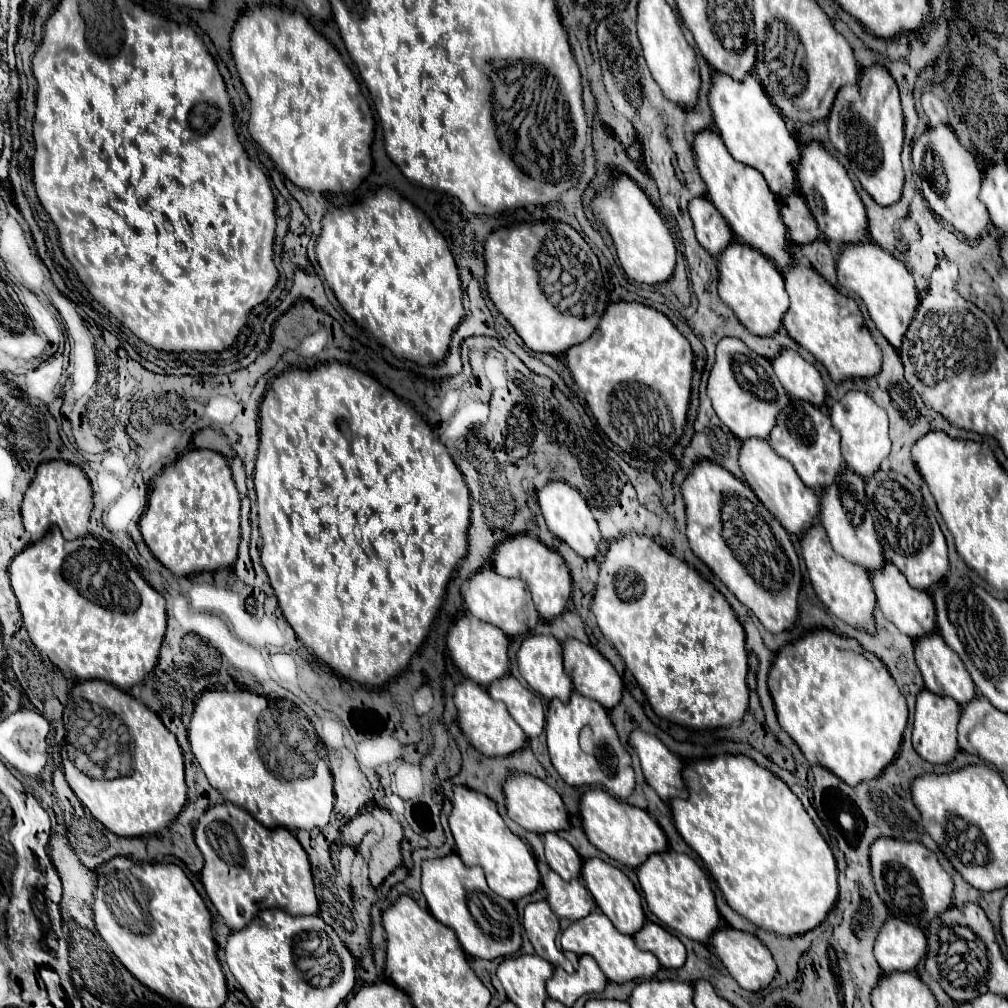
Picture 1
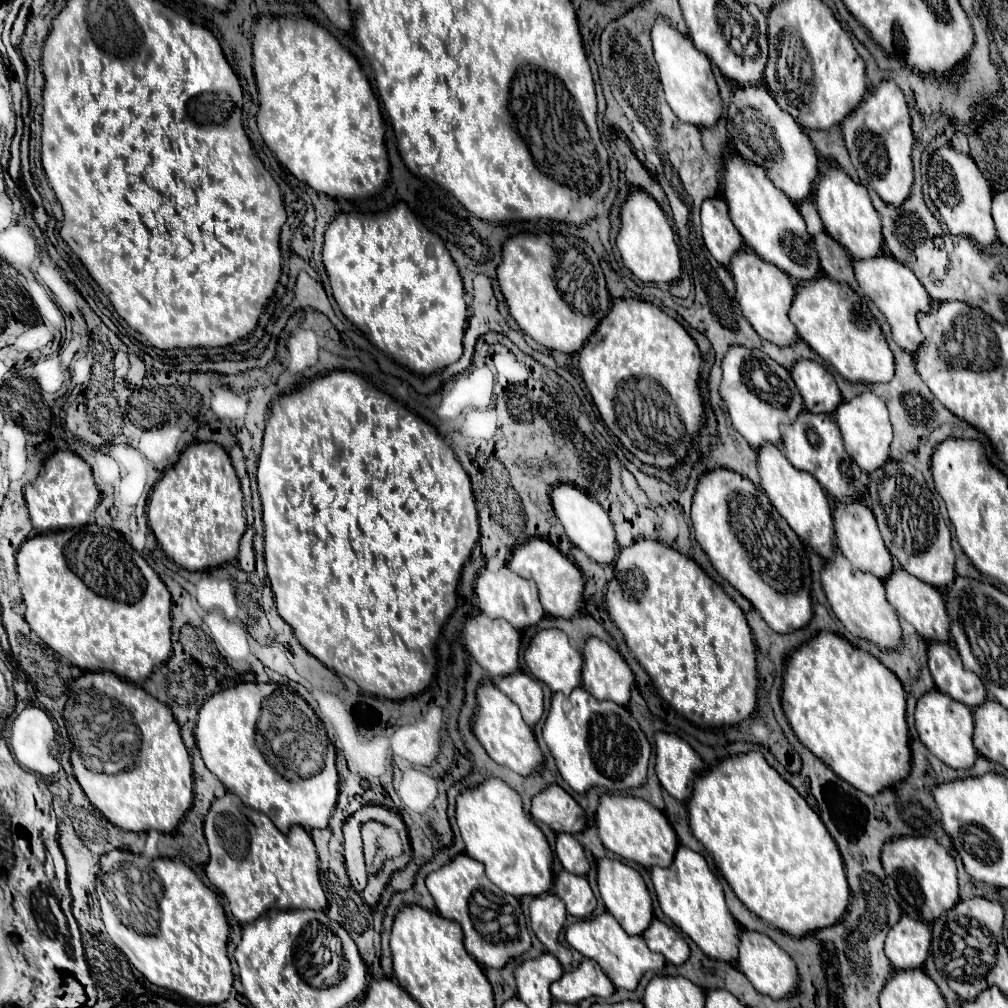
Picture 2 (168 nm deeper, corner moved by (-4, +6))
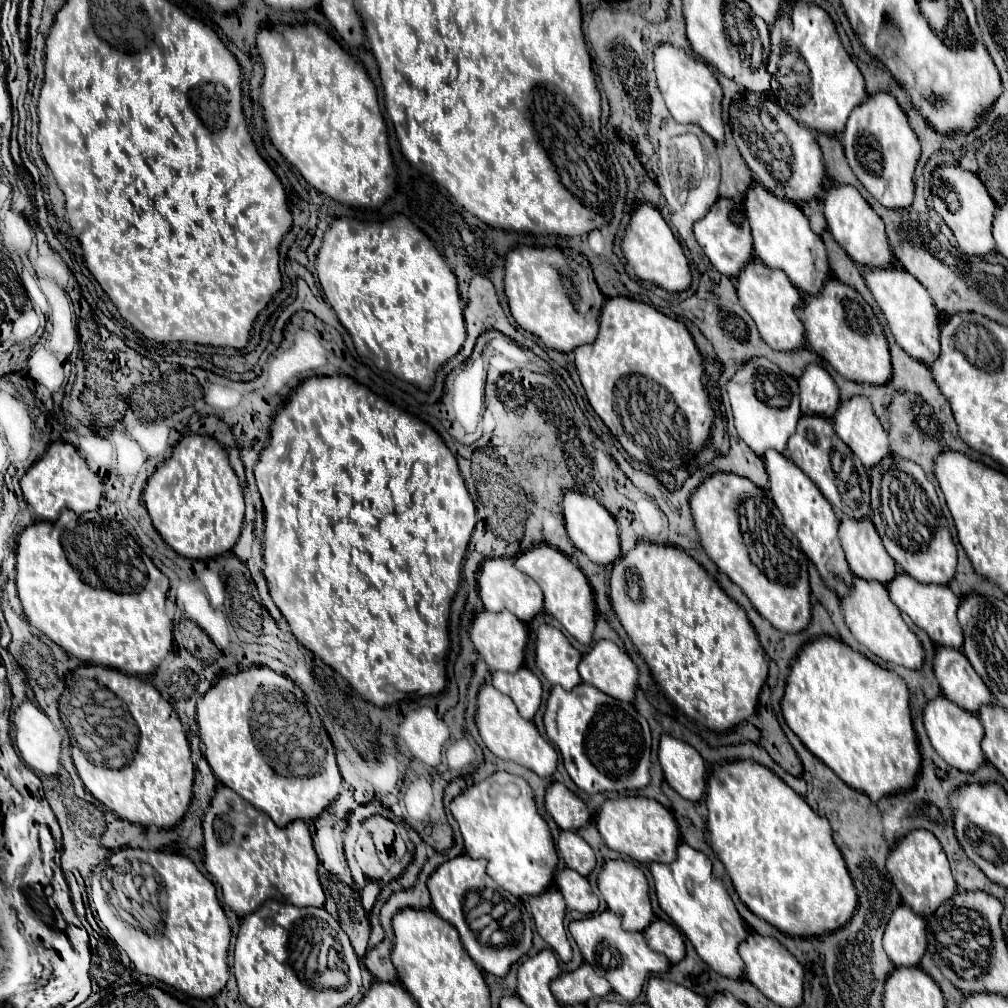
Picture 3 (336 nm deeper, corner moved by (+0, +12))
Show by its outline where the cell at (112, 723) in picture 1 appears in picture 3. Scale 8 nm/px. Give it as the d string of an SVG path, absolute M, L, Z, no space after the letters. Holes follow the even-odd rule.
M80 666L66 676L66 690L60 698L60 718L70 734L72 760L84 786L108 810L128 822L158 828L172 828L186 814L194 782L190 744L176 710L150 682L106 666Z

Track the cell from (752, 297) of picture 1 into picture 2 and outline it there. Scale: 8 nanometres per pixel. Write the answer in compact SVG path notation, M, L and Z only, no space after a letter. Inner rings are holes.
M748 248L738 250L732 256L730 274L736 284L736 300L740 304L740 310L744 314L744 318L752 324L752 328L764 340L778 344L778 346L788 346L788 344L796 342L796 338L798 338L796 328L788 320L788 310L790 310L790 304L796 294L796 288L794 288L794 282L790 280L790 276L786 272L782 272L780 268L774 268L772 264L762 260L756 252L752 252Z

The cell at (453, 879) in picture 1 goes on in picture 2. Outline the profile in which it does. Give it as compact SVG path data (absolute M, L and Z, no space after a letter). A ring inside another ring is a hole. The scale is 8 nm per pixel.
M458 854L442 868L430 872L426 886L440 914L448 920L456 920L462 926L464 946L468 954L482 966L502 968L510 958L516 958L530 948L532 942L518 900L504 894L486 878L482 862L468 858L466 854Z

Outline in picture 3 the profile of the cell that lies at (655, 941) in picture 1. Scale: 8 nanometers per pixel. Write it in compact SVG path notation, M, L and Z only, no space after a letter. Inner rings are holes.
M654 920L646 930L644 938L648 940L648 946L660 954L664 954L672 964L680 962L686 956L682 934L664 920Z

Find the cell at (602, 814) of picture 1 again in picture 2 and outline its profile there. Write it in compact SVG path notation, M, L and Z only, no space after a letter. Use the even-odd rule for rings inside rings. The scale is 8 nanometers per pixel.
M602 794L600 806L596 810L596 828L598 836L606 850L618 854L620 858L638 862L644 868L652 866L668 866L672 864L672 856L678 848L676 832L672 830L666 816L644 802L642 798L634 796L614 796L614 794Z

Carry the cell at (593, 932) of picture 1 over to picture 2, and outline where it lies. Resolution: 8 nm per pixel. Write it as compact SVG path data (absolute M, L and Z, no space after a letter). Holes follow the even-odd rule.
M602 912L596 918L578 920L572 926L568 926L566 944L576 948L582 956L596 960L604 968L608 978L614 982L614 986L626 988L626 990L634 990L646 970L660 970L664 968L664 962L666 962L664 956L652 952L646 946L642 936L628 936L624 928L616 922L616 918L608 912Z

